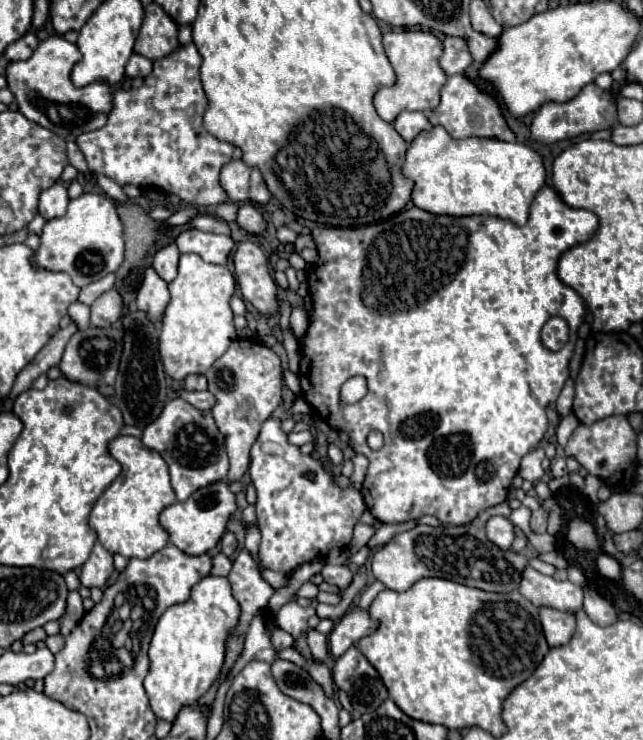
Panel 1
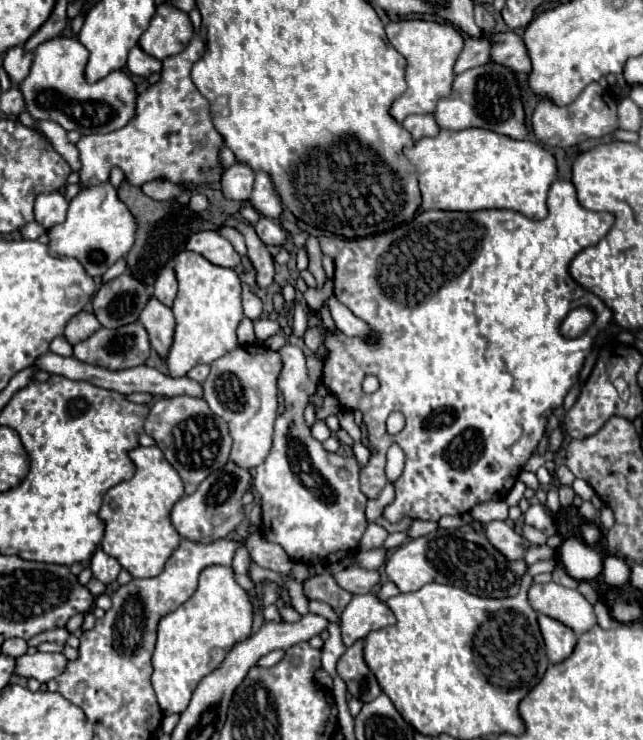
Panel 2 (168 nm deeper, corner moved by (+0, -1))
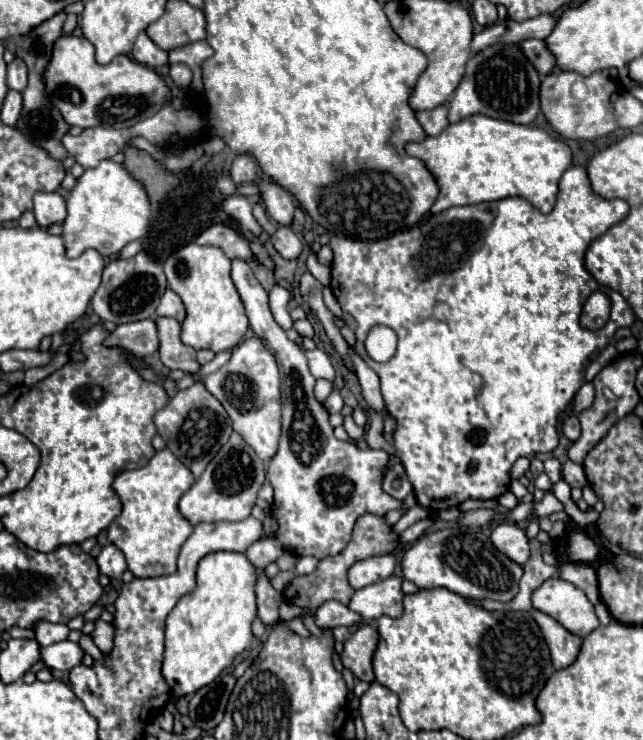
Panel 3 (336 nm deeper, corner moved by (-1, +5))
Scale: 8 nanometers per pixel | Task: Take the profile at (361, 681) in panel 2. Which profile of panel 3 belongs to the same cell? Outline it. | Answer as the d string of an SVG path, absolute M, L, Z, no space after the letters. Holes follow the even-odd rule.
M361 624L359 630L349 640L345 640L341 662L347 670L353 672L357 680L365 680L365 682L375 680L371 658L377 648L377 640L379 640L379 634L373 624Z

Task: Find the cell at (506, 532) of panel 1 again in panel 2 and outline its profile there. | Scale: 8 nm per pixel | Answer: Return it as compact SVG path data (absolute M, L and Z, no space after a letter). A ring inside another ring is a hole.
M488 522L484 526L484 534L490 540L490 544L506 558L518 560L524 556L524 538L518 532L514 532L514 528L506 522Z

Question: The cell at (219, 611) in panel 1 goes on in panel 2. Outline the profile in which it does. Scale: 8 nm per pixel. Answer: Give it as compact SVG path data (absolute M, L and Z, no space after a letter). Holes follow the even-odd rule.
M208 566L200 574L194 596L158 624L158 642L152 656L152 686L166 714L186 710L198 682L214 672L234 644L252 632L252 604L248 592L236 582L230 566Z

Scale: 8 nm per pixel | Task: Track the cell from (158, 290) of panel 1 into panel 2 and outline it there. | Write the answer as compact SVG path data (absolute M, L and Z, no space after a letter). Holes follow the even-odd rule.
M150 298L150 302L140 314L140 322L148 330L152 348L158 352L162 360L166 360L166 354L170 352L172 338L174 338L174 326L176 326L172 310L160 304L156 298Z

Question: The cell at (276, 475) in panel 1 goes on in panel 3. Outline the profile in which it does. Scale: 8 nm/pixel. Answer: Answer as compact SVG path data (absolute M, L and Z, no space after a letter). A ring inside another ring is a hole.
M233 260L231 278L243 300L251 330L275 356L281 376L281 440L277 454L267 466L267 480L275 490L271 512L279 524L275 538L295 556L313 556L317 560L335 556L349 544L359 516L385 516L389 510L403 508L401 500L395 500L381 490L381 472L387 464L387 452L363 450L333 436L329 412L313 396L315 378L309 372L307 358L275 322L269 310L267 292L245 260Z

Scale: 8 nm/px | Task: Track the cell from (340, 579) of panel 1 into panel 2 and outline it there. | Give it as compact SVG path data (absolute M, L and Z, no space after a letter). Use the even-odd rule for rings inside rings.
M352 564L350 568L336 574L336 582L350 594L368 594L374 590L374 586L378 586L380 572L376 568L368 570L358 564Z

